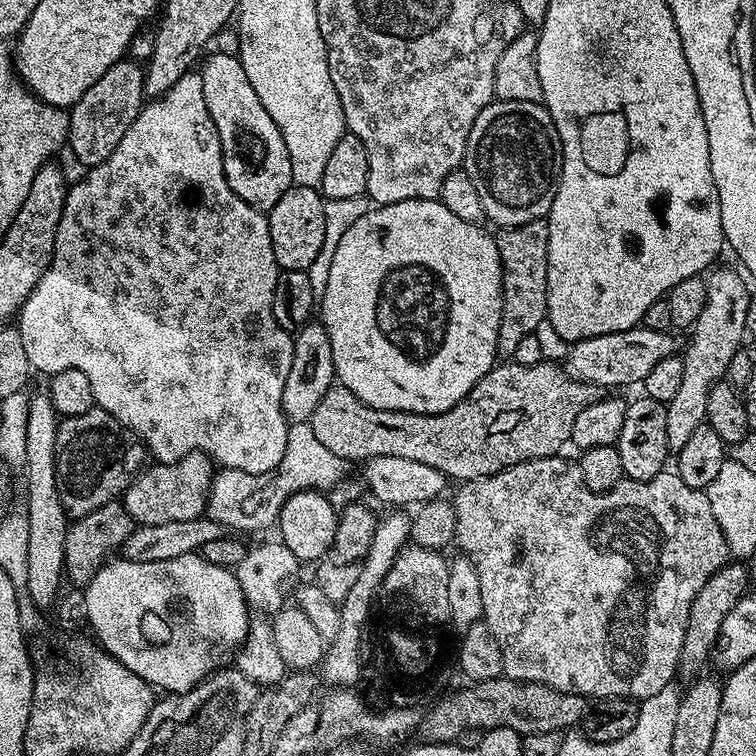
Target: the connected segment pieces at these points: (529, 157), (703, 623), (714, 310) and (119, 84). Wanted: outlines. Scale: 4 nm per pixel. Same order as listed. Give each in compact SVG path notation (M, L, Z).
M493 99L491 104L480 111L478 118L474 118L474 126L466 142L462 171L470 178L470 182L474 182L474 190L478 190L478 198L482 198L485 217L489 221L492 219L497 229L513 228L545 219L552 208L562 174L562 142L548 109L543 103Z
M743 563L723 564L708 579L706 586L702 586L702 590L698 590L698 594L694 594L694 602L690 602L690 614L686 618L686 634L682 638L682 654L678 669L681 681L691 682L707 669L704 667L713 659L718 642L718 630L722 630L722 622L725 620L726 614L730 614L730 610L734 610L734 602L738 602L744 597L744 593L749 591L748 572L740 564Z
M713 267L707 273L706 306L702 306L702 314L698 314L690 329L692 341L686 344L682 352L682 382L666 406L666 442L672 454L680 452L694 430L707 421L706 398L710 398L713 384L727 377L730 358L734 358L746 340L749 281L739 271L736 273L732 268L720 267Z
M131 58L114 62L114 66L110 66L110 70L106 70L106 74L102 74L102 78L98 78L98 82L72 105L68 112L67 147L72 148L78 163L83 166L101 164L118 150L118 142L122 142L126 130L130 130L130 122L138 118L146 103L145 75L145 69Z

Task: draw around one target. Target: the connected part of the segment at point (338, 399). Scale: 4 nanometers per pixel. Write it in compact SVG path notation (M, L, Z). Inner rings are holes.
M500 362L462 402L442 414L378 410L358 399L349 388L333 386L322 394L310 423L314 438L345 462L379 456L410 458L442 470L449 481L463 482L493 476L527 460L557 455L560 447L571 441L574 418L600 399L599 385L576 380L559 363L522 366Z

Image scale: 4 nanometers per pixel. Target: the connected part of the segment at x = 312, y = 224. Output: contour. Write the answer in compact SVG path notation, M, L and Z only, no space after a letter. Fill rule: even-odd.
M301 184L290 187L266 215L270 226L270 242L274 246L276 265L283 271L307 272L311 264L320 260L320 251L326 242L325 197L317 189Z

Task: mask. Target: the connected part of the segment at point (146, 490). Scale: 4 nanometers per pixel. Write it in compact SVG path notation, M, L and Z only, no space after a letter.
M191 452L178 464L156 462L151 466L141 471L122 497L124 508L137 525L186 522L205 515L214 477L212 457L205 452Z

